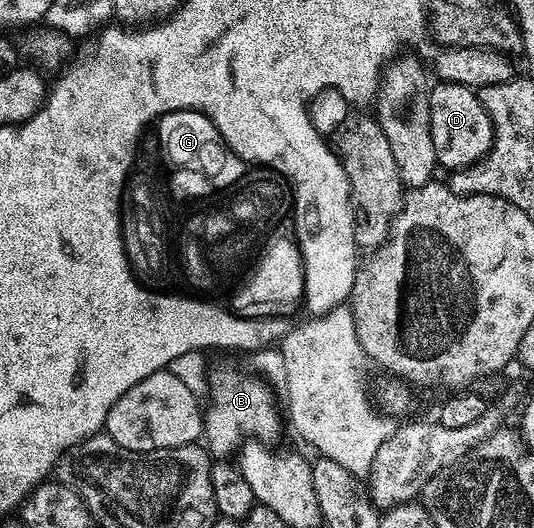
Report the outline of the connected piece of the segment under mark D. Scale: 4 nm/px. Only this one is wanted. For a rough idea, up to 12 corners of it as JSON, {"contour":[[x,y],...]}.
{"contour":[[473,87],[427,91],[430,136],[445,171],[484,158],[492,121]]}

